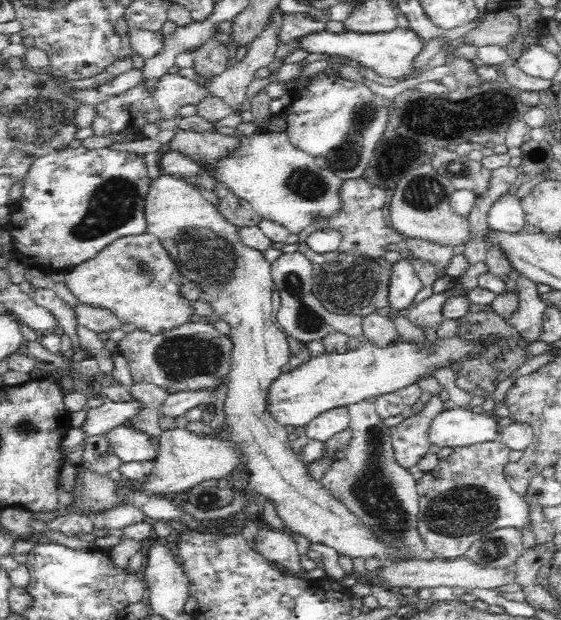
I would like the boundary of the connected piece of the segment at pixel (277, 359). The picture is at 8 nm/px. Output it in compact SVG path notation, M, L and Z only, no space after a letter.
M157 174L153 175L153 181L151 185L151 190L149 191L146 207L145 207L145 218L146 218L146 232L154 235L161 243L162 246L166 249L166 252L169 254L169 257L175 263L175 268L177 268L177 272L179 272L180 279L183 280L183 283L193 283L195 286L200 288L200 301L203 303L207 303L213 311L215 311L214 315L217 315L219 319L227 322L230 325L230 336L231 340L233 340L233 351L232 351L232 367L231 371L229 371L229 383L227 383L227 395L225 395L224 401L224 412L226 415L226 425L224 428L223 436L226 438L226 441L230 441L234 445L234 449L238 453L238 464L235 470L233 470L229 475L229 483L230 486L234 490L244 490L244 489L253 489L256 491L258 495L261 497L265 497L273 507L275 507L275 511L277 511L277 515L280 519L283 520L284 525L288 528L289 532L300 533L305 536L310 543L321 543L325 544L329 547L335 548L335 550L339 553L339 555L346 555L350 558L368 558L368 557L377 557L378 559L384 560L384 564L388 564L391 562L396 562L397 560L405 560L405 559L397 559L392 557L392 555L388 555L388 550L384 545L372 535L372 533L358 521L358 519L344 506L344 503L338 500L328 489L323 487L323 484L319 480L315 480L311 474L309 474L309 468L299 459L296 458L295 452L292 448L292 442L287 438L287 429L283 425L279 424L277 417L271 413L270 403L269 401L269 391L271 387L271 383L275 381L275 379L279 379L279 375L282 374L282 367L286 366L289 363L289 359L291 359L291 351L289 350L289 344L287 343L288 336L285 335L285 332L280 331L273 323L273 319L271 319L271 293L275 290L274 288L274 280L272 279L271 269L272 263L269 263L267 259L265 259L265 255L258 249L254 247L249 247L243 244L243 239L241 239L241 234L239 234L239 226L236 226L233 223L230 223L220 212L213 203L209 203L207 199L203 199L200 195L199 189L195 186L189 185L182 179L177 179L171 175L167 174Z

